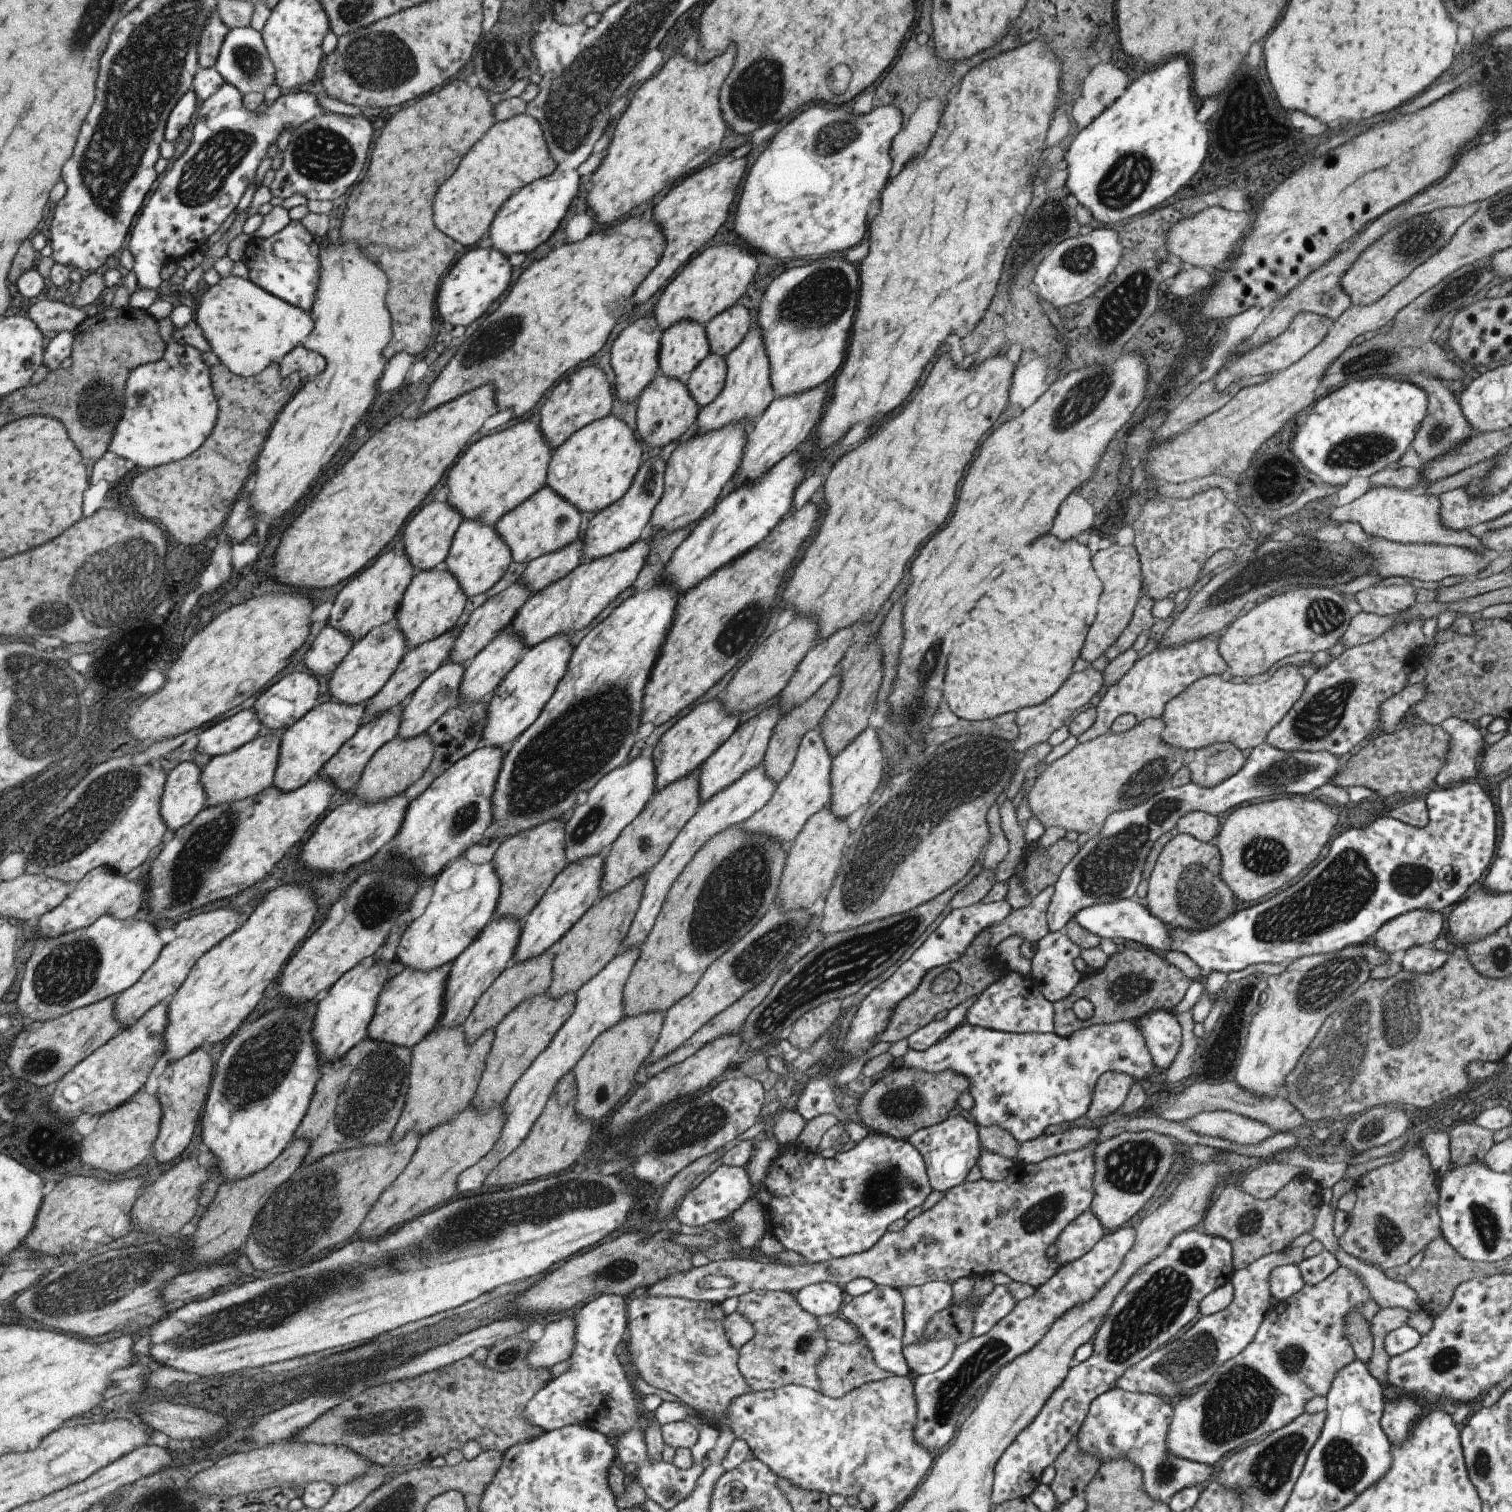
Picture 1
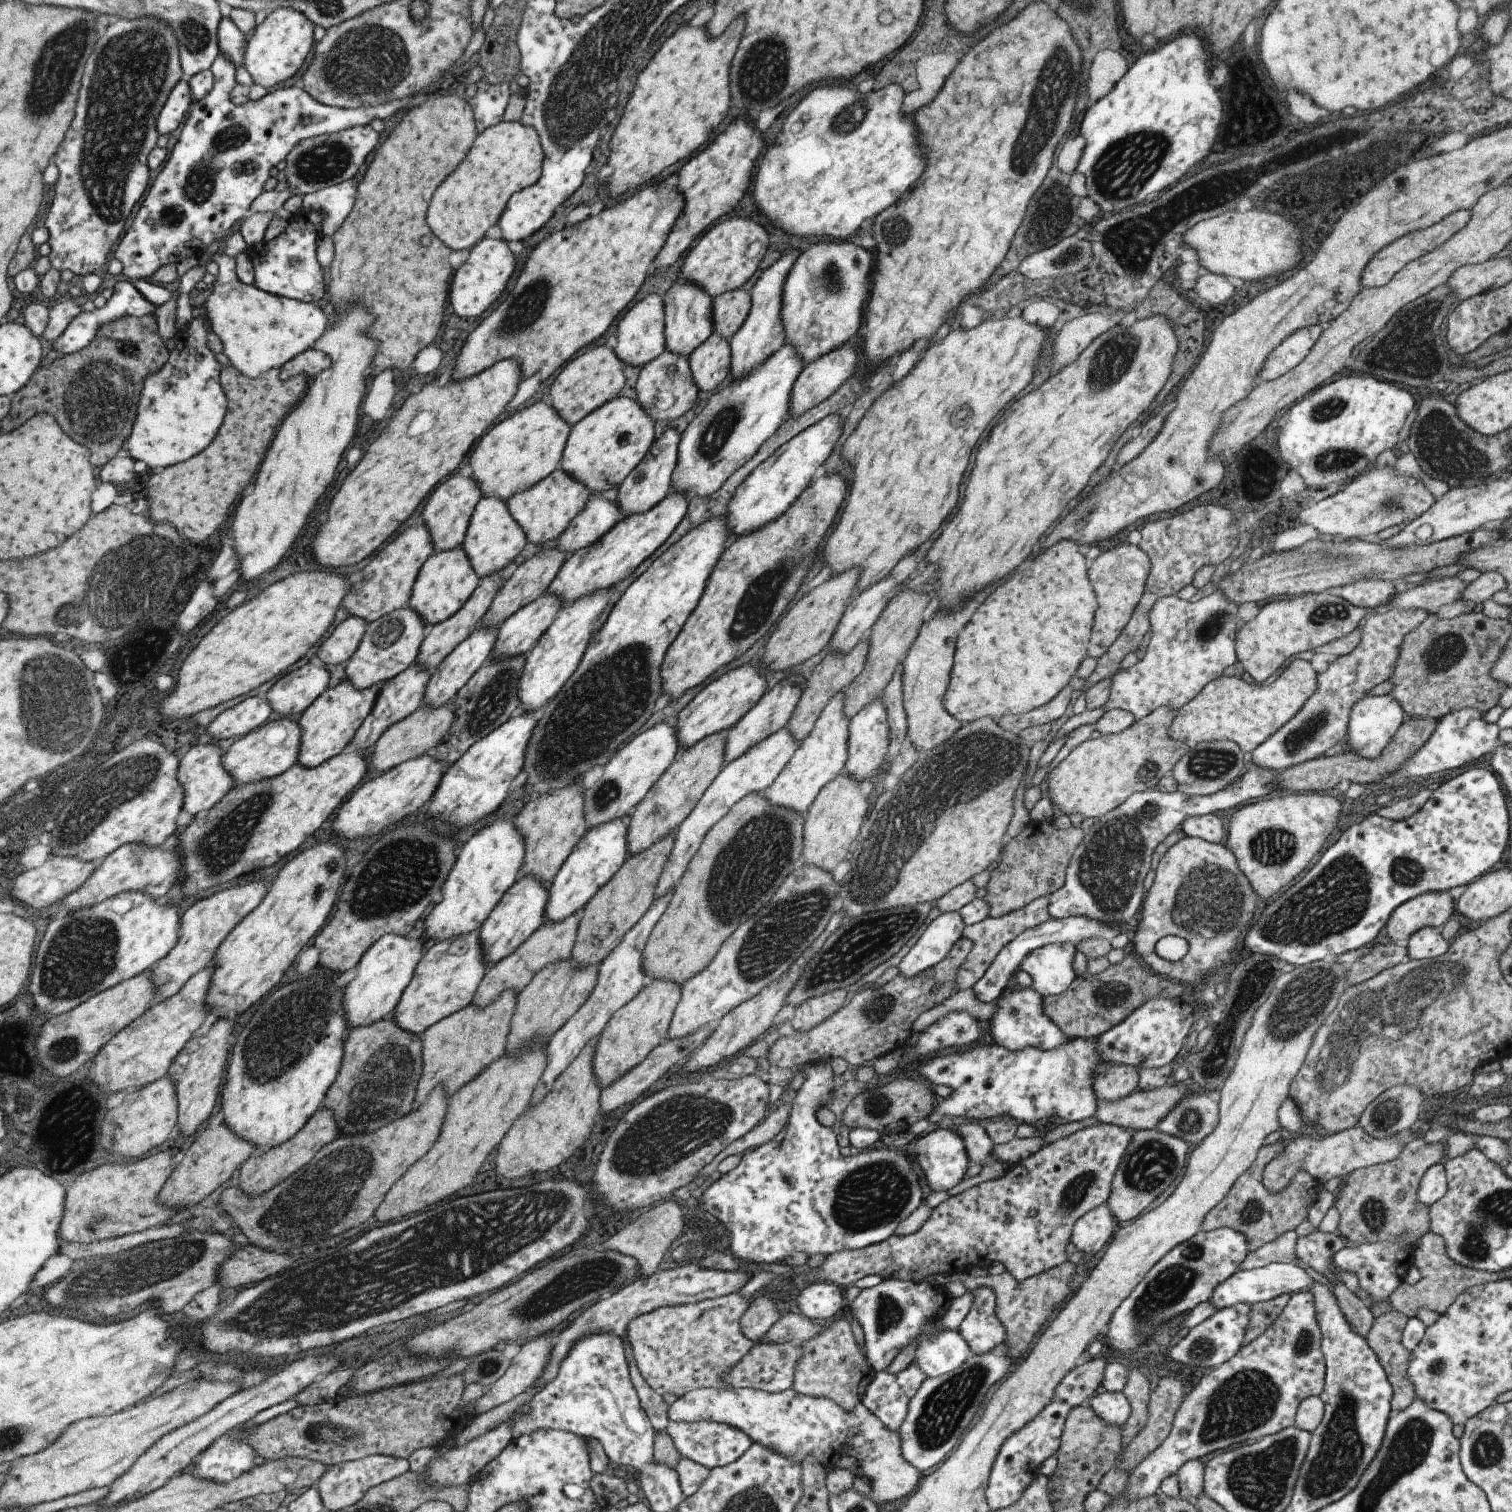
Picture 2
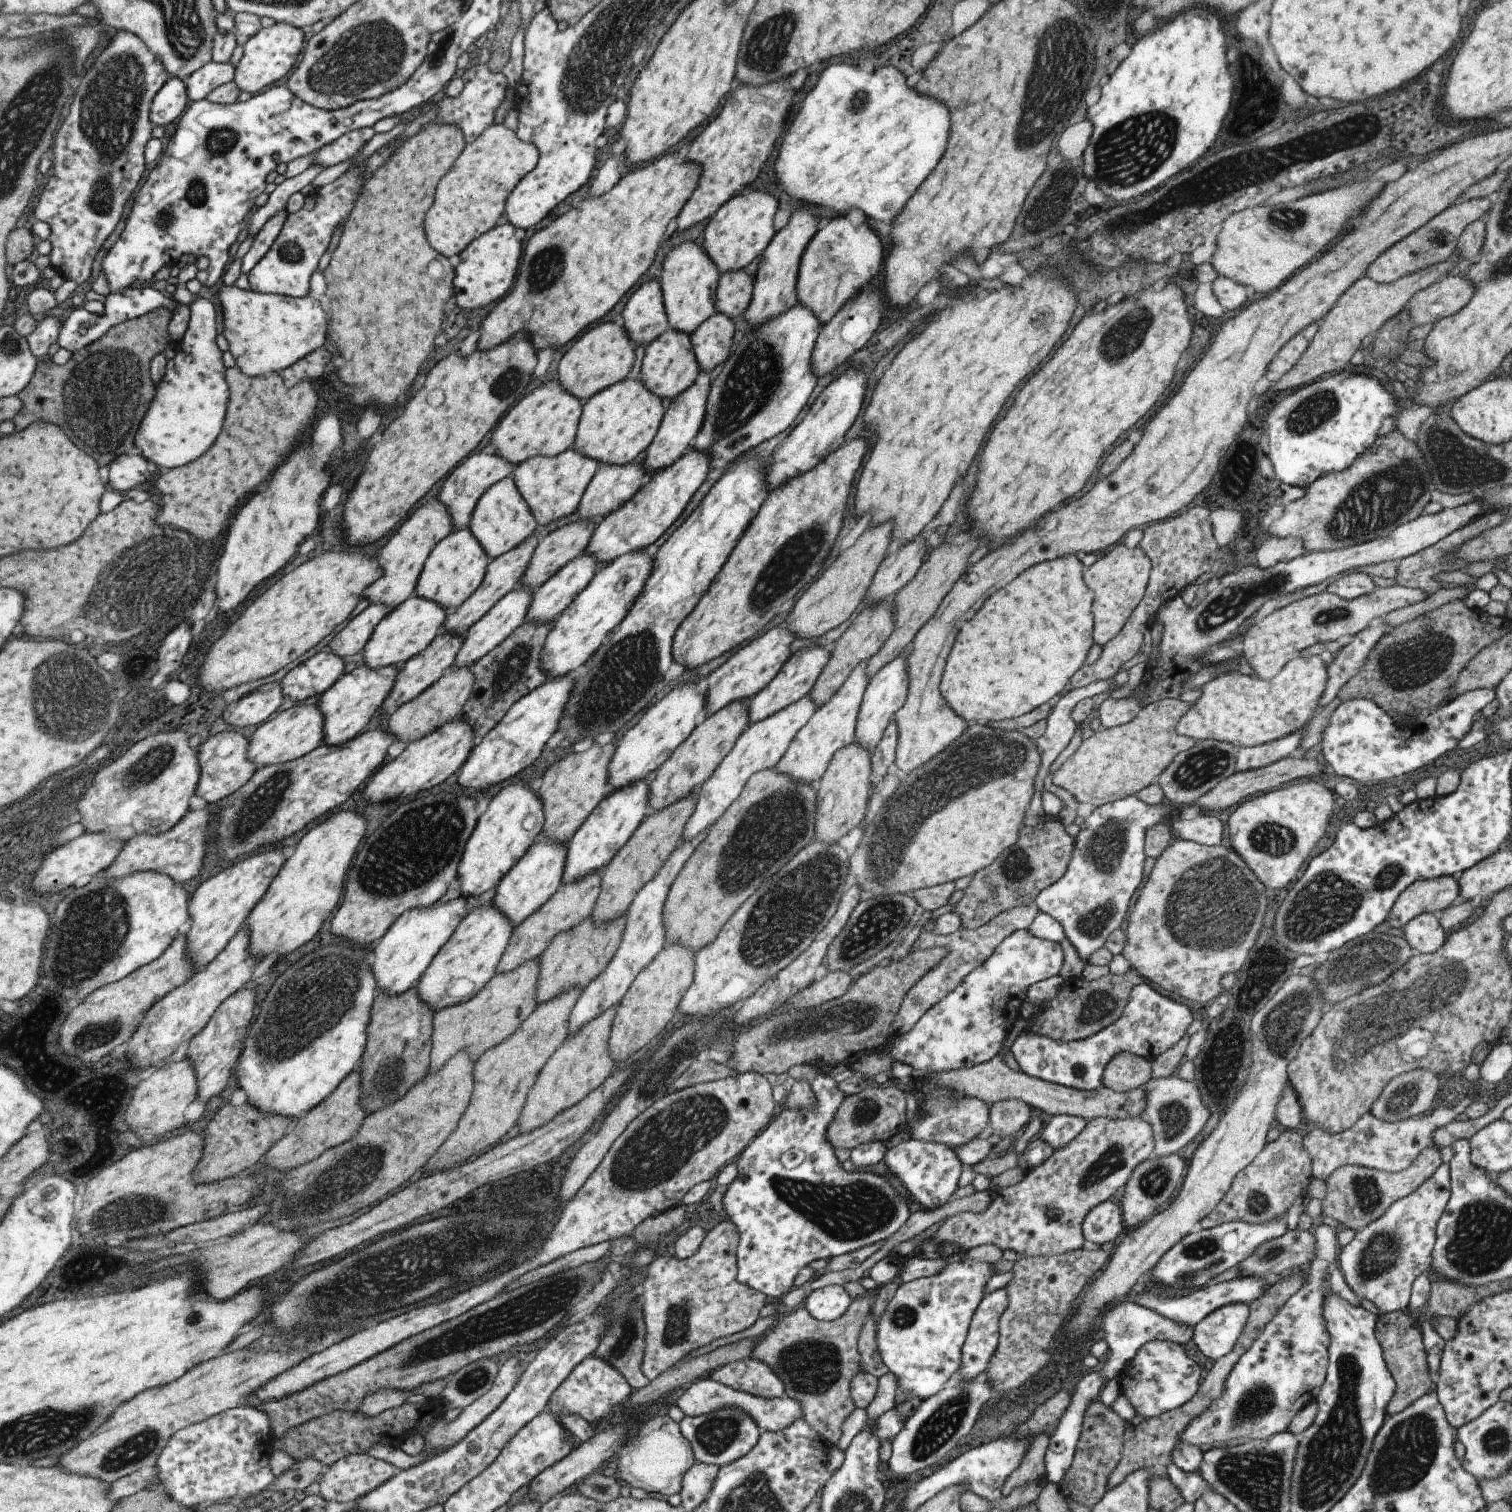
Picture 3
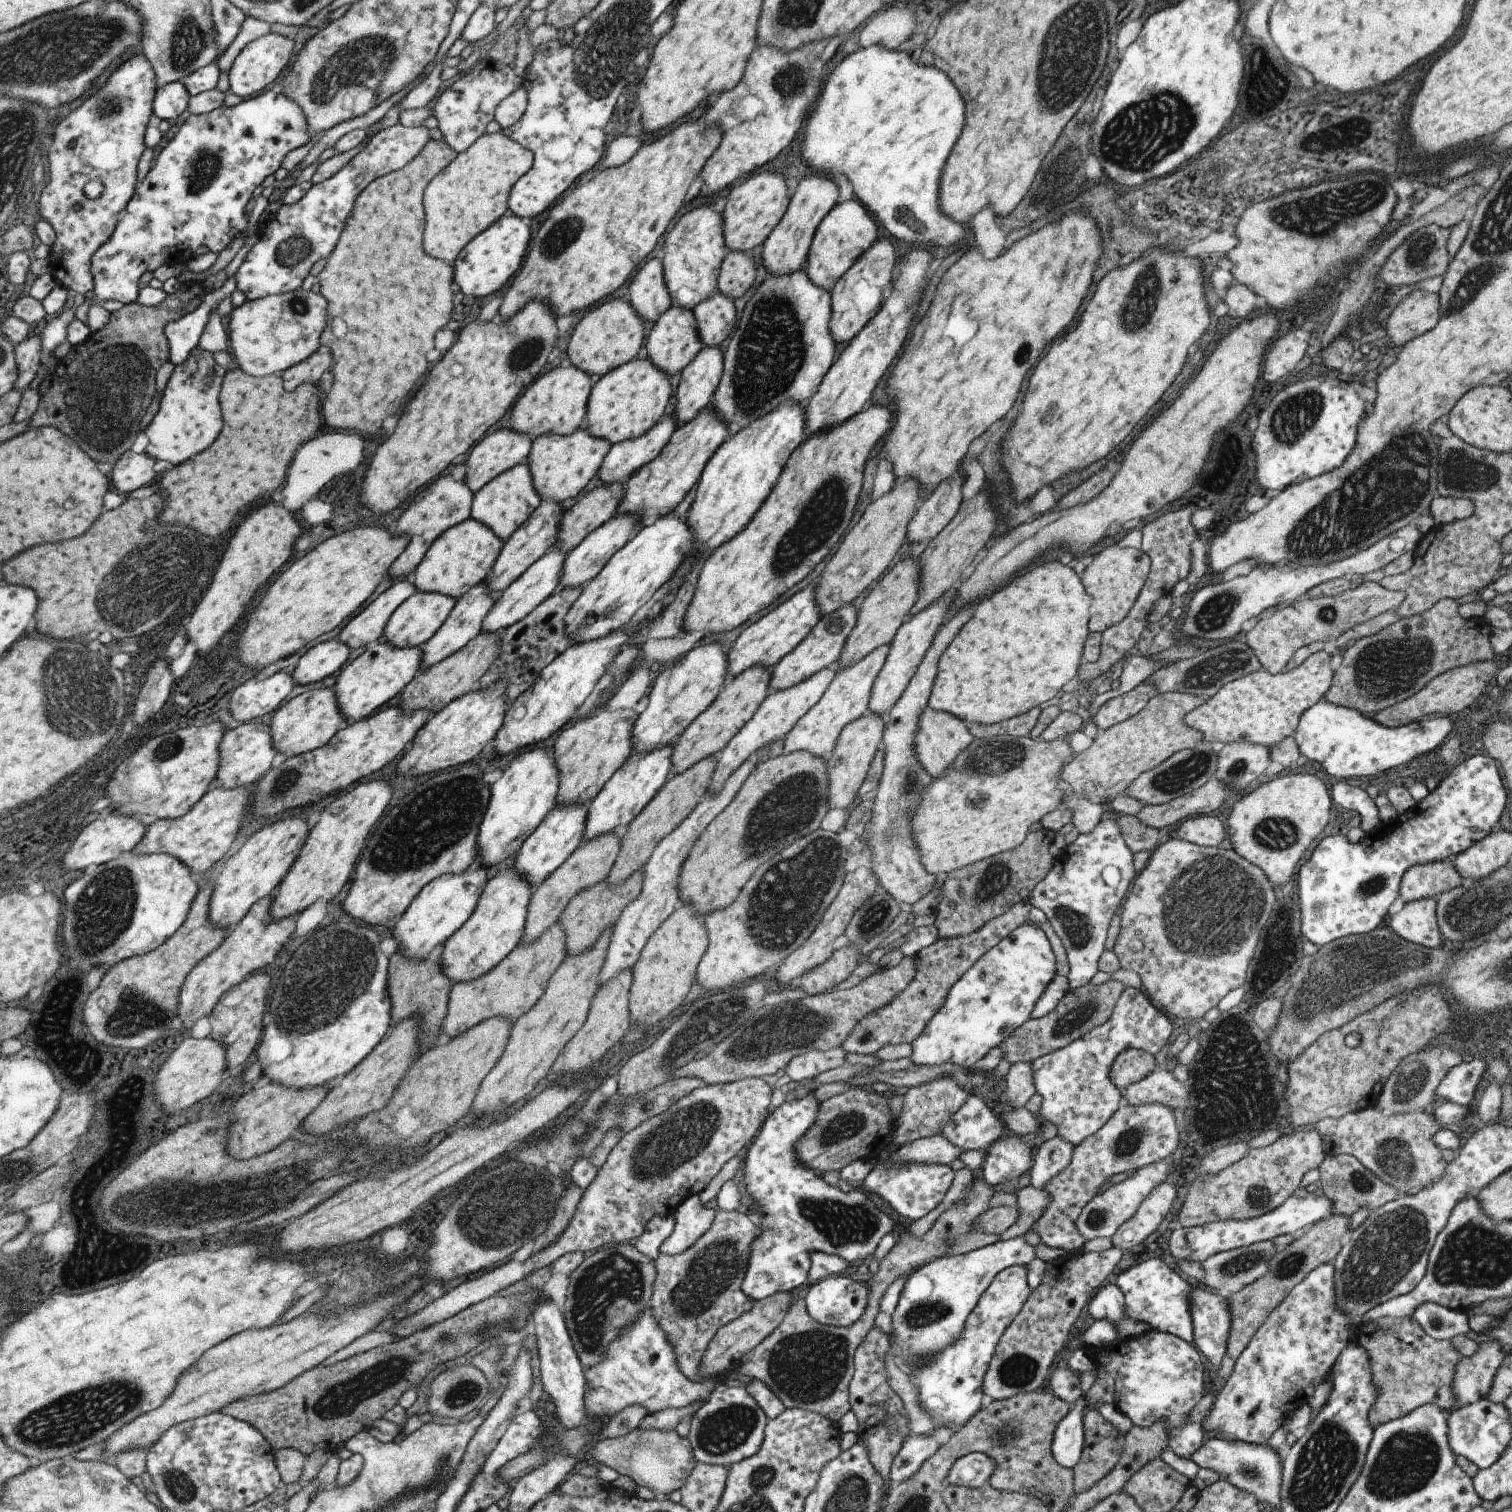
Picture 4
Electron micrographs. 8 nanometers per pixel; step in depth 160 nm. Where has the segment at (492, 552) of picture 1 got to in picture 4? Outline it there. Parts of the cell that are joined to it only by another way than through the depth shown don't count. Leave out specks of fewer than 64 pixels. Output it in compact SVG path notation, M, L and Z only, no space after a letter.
M523 462L499 473L472 496L470 518L492 530L501 542L505 542L517 528L524 524L541 501L533 488L528 466Z

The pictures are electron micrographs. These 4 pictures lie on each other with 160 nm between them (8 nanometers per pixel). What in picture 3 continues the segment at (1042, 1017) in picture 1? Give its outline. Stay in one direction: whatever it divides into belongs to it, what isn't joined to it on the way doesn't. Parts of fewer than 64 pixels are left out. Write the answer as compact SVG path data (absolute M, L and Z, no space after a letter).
M1145 983L1135 985L1121 1016L1099 1032L1078 1041L1058 1041L1024 1028L1010 1046L1022 1073L1069 1088L1092 1091L1101 1087L1104 1066L1113 1055L1131 1053L1151 1060L1171 1048L1185 1035L1193 1014L1187 1005L1161 995Z

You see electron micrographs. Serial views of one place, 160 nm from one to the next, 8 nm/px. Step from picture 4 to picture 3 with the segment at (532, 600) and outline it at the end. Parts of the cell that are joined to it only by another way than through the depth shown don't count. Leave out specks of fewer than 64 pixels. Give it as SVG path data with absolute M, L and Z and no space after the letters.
M519 584L517 588L514 588L503 596L503 598L500 598L479 620L475 621L464 632L451 669L453 667L457 669L469 667L519 627L524 622L524 616L532 594L533 591L528 587L521 587Z

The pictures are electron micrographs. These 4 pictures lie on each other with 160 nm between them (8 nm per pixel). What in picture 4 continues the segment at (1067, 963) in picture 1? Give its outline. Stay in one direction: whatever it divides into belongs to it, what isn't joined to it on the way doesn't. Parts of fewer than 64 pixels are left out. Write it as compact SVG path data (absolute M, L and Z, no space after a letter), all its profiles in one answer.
M1033 924L1019 925L1007 937L1002 938L985 954L982 954L948 990L947 996L939 1009L933 1013L921 1029L921 1032L910 1042L912 1052L909 1058L916 1065L973 1065L987 1054L994 1046L998 1046L1018 1026L1030 1018L1029 1013L1042 990L1056 975L1056 958L1049 947L1047 937L1041 928Z

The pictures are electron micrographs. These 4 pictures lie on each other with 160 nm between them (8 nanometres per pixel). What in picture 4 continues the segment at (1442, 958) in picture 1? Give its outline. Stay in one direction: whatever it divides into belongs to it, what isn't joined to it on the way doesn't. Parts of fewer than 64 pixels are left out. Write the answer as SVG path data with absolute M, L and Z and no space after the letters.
M1434 898L1403 903L1399 912L1391 915L1389 928L1399 937L1428 949L1439 947L1441 934L1436 923Z

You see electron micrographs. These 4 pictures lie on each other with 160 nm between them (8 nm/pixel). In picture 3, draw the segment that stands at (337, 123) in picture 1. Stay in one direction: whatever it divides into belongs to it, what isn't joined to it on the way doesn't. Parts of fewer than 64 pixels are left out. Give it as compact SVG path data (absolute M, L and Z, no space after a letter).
M363 127L342 134L335 141L317 149L312 156L314 164L322 169L337 162L345 162L353 156L375 133L371 127Z

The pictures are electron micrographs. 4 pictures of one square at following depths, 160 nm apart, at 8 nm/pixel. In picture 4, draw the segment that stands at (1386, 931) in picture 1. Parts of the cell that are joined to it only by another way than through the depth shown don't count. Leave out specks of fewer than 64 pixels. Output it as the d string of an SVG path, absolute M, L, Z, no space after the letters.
M1443 859L1409 867L1401 877L1398 895L1404 904L1419 899L1435 899L1439 893L1453 890L1464 883L1450 859Z

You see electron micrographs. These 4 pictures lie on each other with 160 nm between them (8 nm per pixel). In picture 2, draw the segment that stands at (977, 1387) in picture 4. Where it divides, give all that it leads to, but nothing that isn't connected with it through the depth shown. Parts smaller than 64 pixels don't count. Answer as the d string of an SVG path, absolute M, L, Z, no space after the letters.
M981 1285L968 1290L972 1296L968 1313L956 1328L973 1355L995 1349L1005 1340L1005 1327L996 1317L996 1296L993 1289Z

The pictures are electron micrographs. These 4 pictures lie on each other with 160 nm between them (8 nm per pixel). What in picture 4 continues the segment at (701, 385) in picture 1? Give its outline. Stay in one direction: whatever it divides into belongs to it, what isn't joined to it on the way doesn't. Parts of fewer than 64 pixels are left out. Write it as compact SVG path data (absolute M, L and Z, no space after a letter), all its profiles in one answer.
M715 291L692 308L698 337L703 347L718 347L733 331L733 301Z

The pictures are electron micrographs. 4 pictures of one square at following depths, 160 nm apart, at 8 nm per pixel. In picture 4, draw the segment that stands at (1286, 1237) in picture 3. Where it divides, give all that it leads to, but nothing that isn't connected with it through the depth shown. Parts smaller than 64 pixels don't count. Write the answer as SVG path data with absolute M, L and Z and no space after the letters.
M1271 1241L1221 1251L1201 1263L1205 1271L1201 1282L1209 1287L1208 1290L1232 1295L1264 1275L1269 1259L1276 1252Z

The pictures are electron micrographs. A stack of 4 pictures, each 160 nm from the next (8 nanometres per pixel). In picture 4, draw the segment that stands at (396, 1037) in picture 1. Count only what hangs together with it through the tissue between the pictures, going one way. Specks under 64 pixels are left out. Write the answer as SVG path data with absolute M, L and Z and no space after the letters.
M512 867L499 871L484 884L469 918L438 950L442 973L451 984L479 978L519 944L532 888Z

